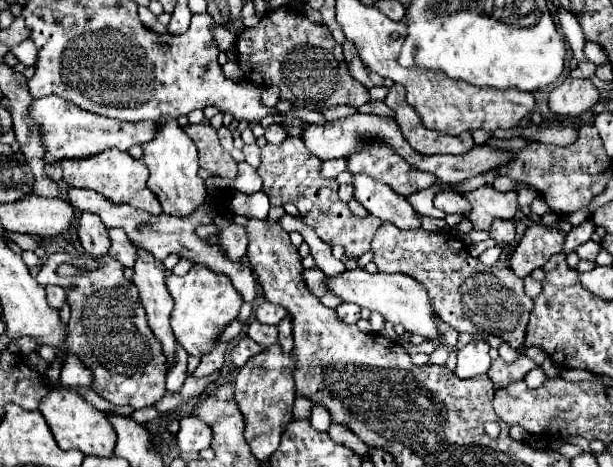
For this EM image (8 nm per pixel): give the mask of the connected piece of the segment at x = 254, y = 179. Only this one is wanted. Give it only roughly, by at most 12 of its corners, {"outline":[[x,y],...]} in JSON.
{"outline":[[238,163],[234,181],[210,177],[208,187],[232,187],[250,195],[262,189],[262,179],[248,163]]}

